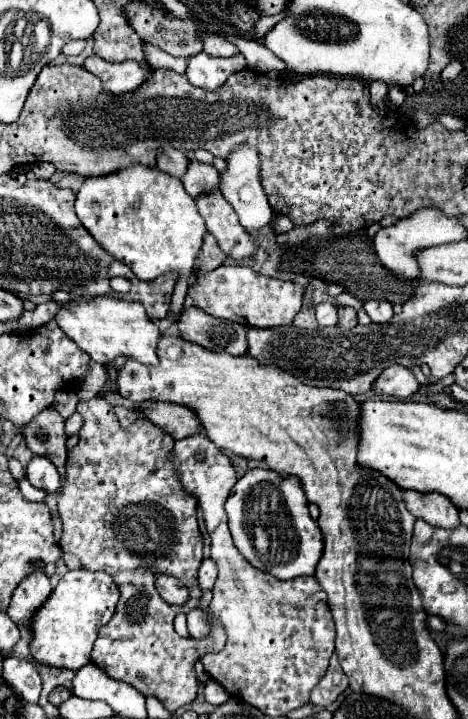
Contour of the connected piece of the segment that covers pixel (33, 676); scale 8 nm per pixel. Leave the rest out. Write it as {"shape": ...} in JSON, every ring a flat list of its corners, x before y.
{"shape":[[8,657,3,661,5,682,28,703,38,703,42,691,42,679,32,661,22,657]]}

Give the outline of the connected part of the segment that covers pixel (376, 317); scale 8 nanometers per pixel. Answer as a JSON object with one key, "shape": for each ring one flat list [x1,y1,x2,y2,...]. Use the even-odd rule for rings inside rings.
{"shape":[[366,301,364,303,364,309,366,309,366,313,370,315,370,319,374,323,386,323,394,315,392,305,388,301]]}

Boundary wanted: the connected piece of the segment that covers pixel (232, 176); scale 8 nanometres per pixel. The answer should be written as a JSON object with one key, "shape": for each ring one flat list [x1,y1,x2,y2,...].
{"shape":[[236,145,226,157,226,169,220,173,220,193,234,207,240,217,240,225,246,231,258,231,272,221,272,209,260,183,260,155,254,147]]}

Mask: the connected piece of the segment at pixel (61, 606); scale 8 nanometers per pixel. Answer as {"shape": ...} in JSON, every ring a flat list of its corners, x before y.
{"shape":[[68,571,44,607,38,609,32,619,32,635,34,641,30,651,40,665,52,665,62,669,80,669,90,663,90,651,96,641,98,629,106,625,114,607,120,599,120,591,114,579,108,573,92,573,92,571]]}

